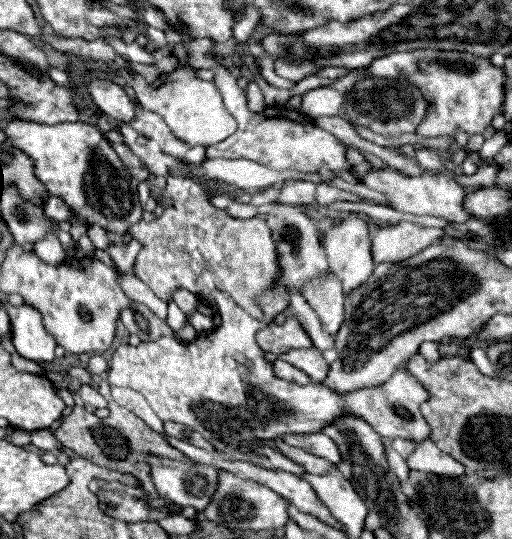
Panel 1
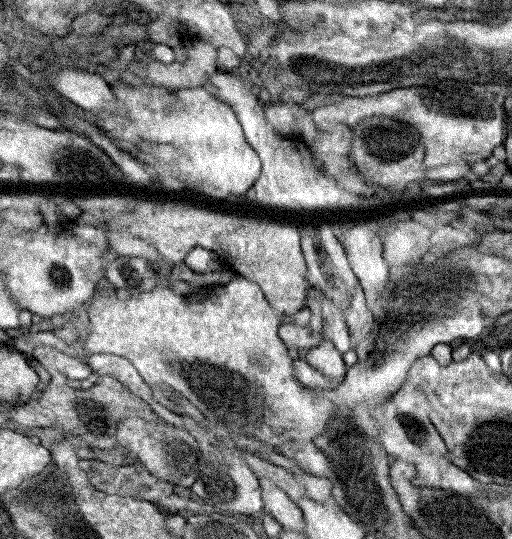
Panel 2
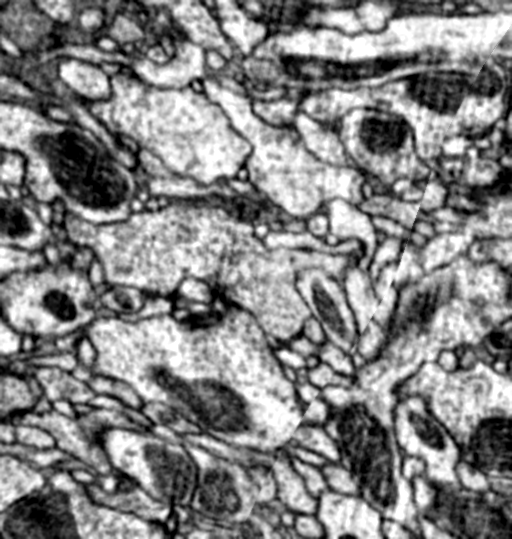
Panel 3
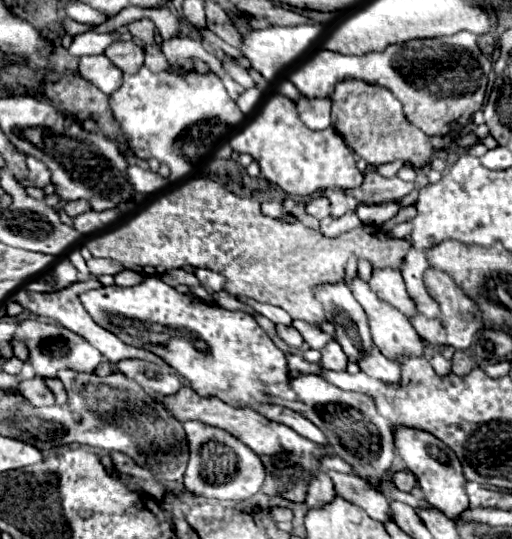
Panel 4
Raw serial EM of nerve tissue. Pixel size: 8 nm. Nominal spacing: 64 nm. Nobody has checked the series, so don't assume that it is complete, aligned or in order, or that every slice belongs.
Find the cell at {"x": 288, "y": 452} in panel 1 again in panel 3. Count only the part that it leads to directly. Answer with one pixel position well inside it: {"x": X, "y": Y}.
{"x": 340, "y": 479}

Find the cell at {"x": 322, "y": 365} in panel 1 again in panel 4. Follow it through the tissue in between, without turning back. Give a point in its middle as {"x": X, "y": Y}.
{"x": 334, "y": 359}

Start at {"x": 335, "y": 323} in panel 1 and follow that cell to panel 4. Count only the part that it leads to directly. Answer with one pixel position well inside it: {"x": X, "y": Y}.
{"x": 375, "y": 364}

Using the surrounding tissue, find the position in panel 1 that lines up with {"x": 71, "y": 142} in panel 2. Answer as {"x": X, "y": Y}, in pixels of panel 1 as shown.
{"x": 88, "y": 136}

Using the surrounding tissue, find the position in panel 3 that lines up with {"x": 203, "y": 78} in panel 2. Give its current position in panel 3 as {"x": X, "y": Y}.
{"x": 192, "y": 79}

